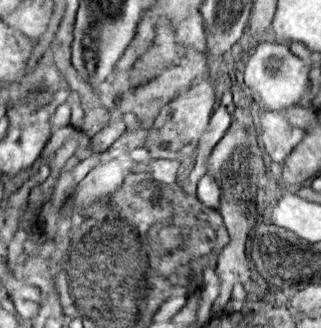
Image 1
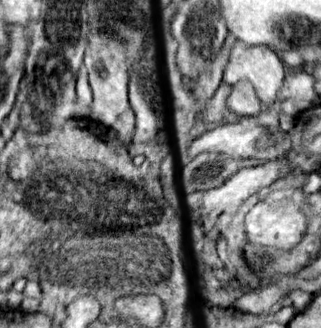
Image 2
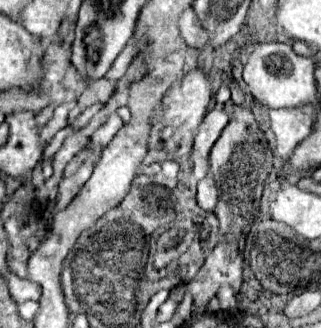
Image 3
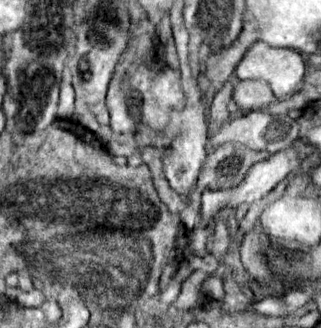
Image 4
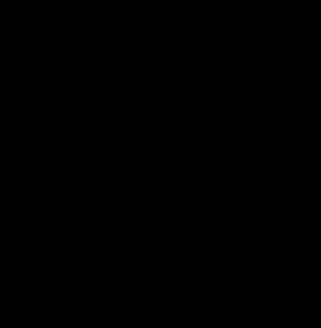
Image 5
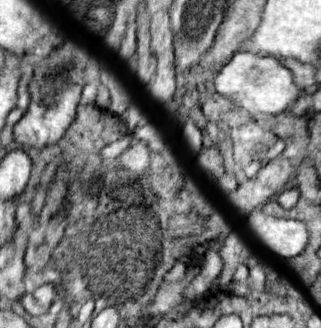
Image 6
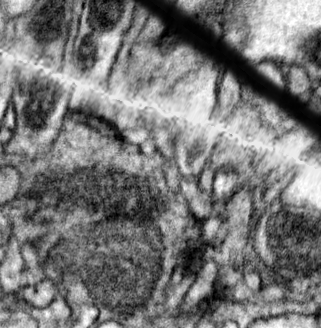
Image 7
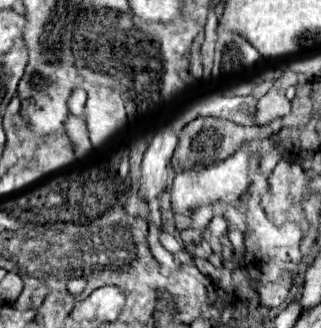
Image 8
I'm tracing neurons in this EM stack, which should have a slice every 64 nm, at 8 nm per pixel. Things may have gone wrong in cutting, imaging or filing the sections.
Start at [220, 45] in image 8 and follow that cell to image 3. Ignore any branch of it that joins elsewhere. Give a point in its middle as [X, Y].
[222, 6]

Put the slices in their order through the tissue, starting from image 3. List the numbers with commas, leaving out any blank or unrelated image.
3, 1, 6, 7, 4, 2, 8

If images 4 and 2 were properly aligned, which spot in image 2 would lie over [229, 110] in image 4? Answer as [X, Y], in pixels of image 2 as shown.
[221, 116]

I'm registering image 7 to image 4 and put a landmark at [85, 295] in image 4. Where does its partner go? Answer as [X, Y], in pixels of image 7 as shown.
[95, 292]

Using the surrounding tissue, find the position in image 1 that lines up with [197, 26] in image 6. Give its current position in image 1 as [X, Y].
[228, 19]

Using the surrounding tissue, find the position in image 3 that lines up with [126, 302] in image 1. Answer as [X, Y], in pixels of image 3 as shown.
[127, 294]

